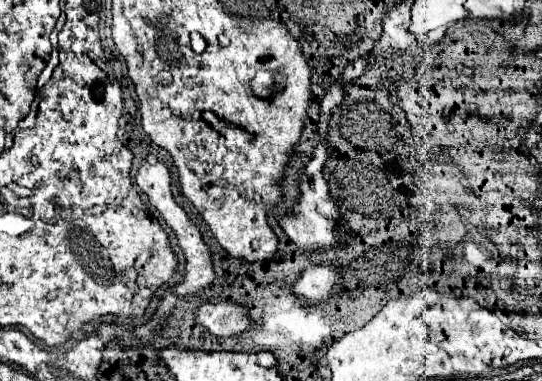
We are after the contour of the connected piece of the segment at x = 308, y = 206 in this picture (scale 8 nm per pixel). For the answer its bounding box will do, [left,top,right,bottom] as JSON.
[278,138,338,250]

